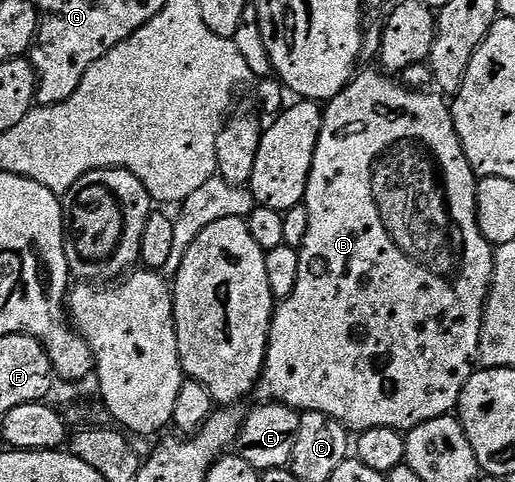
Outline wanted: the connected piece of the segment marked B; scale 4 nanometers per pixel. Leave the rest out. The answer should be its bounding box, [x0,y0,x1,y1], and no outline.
[257,72,495,431]

